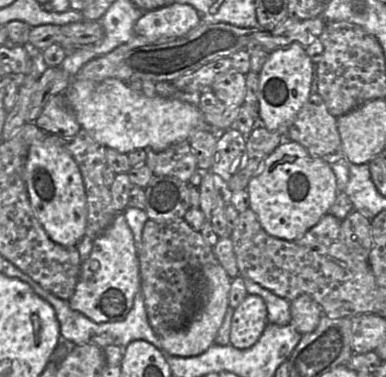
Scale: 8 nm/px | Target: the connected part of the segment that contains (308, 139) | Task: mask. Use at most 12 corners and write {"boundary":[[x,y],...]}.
{"boundary":[[311,93],[288,139],[329,164],[346,161],[337,118]]}

